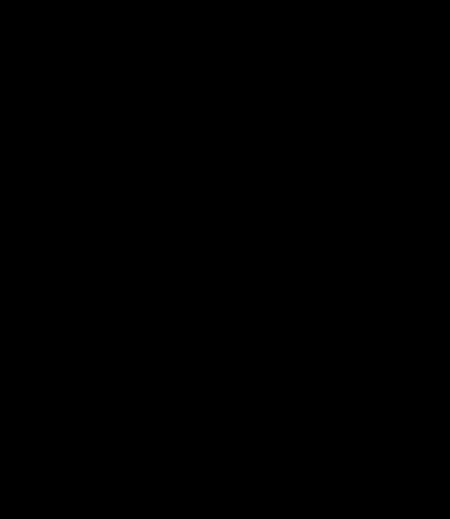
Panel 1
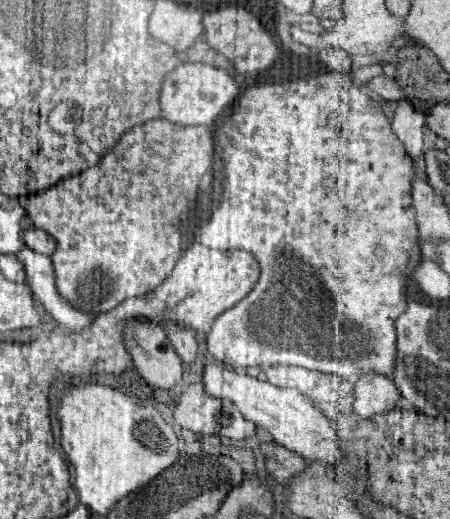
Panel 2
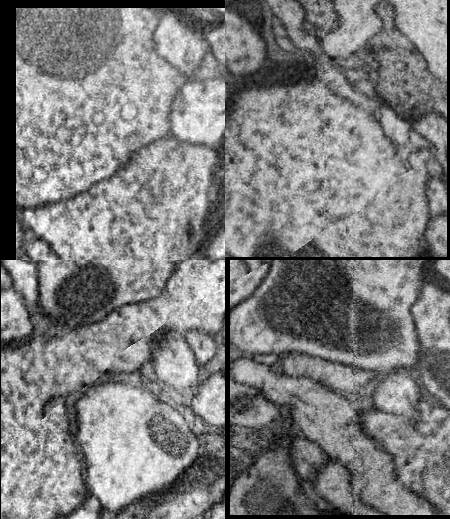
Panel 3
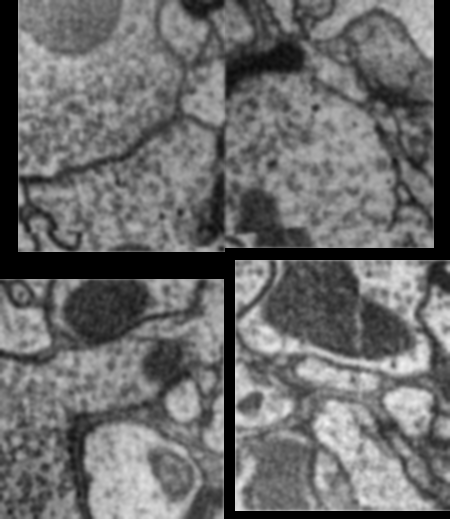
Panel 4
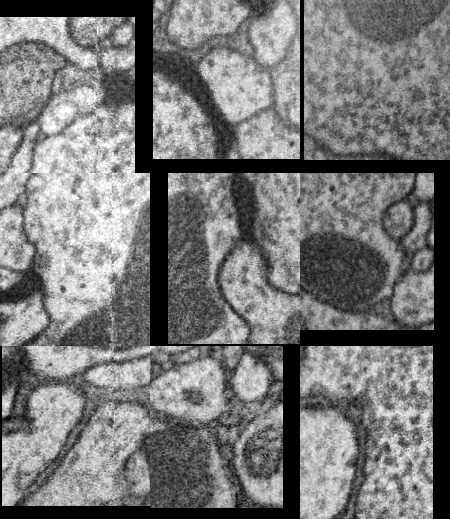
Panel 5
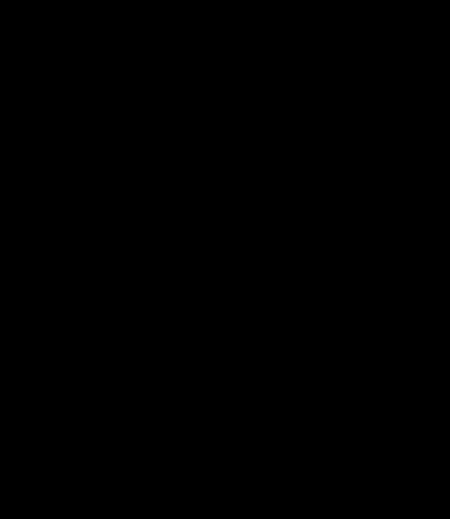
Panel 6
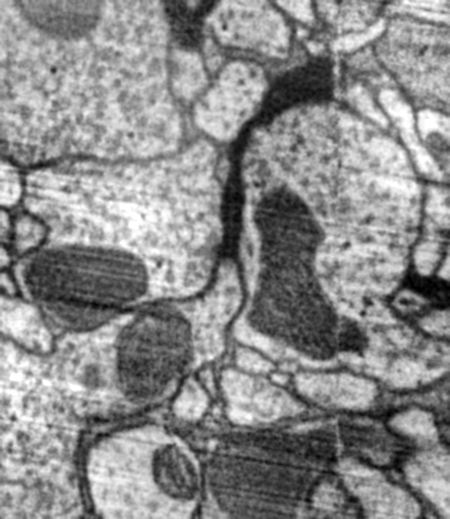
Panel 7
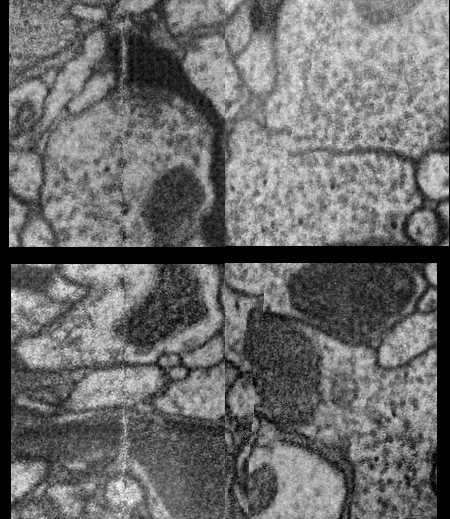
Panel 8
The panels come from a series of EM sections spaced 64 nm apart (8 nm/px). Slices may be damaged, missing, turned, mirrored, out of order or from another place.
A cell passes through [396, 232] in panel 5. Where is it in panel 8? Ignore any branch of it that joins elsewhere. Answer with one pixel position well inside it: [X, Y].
[424, 227]

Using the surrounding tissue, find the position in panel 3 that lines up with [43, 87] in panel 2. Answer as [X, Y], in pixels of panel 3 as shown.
[48, 102]

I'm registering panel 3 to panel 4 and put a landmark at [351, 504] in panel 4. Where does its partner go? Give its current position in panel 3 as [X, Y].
[345, 501]

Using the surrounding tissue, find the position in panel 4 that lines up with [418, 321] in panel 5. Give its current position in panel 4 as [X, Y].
[24, 357]

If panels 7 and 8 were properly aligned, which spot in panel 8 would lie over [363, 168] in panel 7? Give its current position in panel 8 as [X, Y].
[97, 144]

